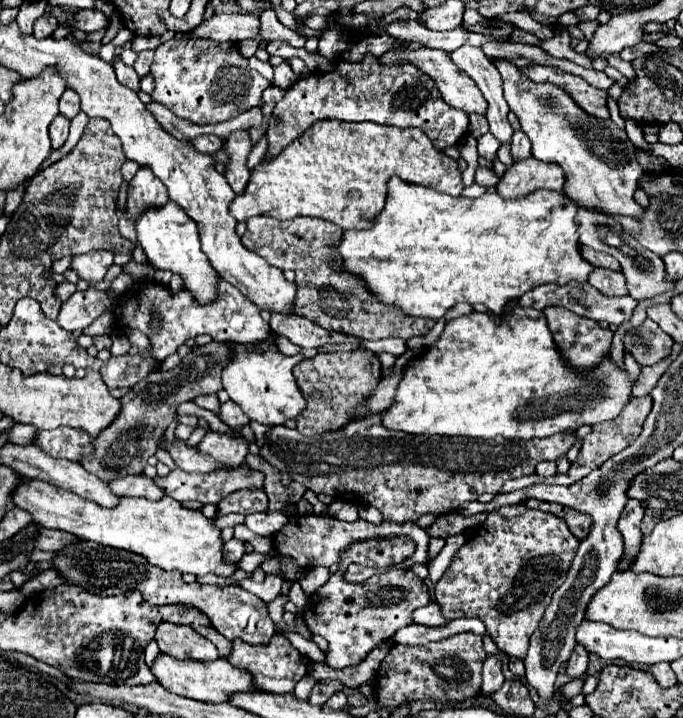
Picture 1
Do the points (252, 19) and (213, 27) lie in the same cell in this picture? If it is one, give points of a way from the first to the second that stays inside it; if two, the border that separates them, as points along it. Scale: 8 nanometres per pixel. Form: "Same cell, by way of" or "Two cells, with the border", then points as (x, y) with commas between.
Same cell, by way of (233, 20)

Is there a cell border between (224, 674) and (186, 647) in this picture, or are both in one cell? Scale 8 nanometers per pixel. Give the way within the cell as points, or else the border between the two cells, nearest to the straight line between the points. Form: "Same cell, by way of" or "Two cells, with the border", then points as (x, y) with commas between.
Two cells, with the border (160, 652), (163, 652), (164, 654), (170, 654), (170, 656), (175, 656), (179, 659), (200, 660), (200, 662), (211, 662), (221, 657)

